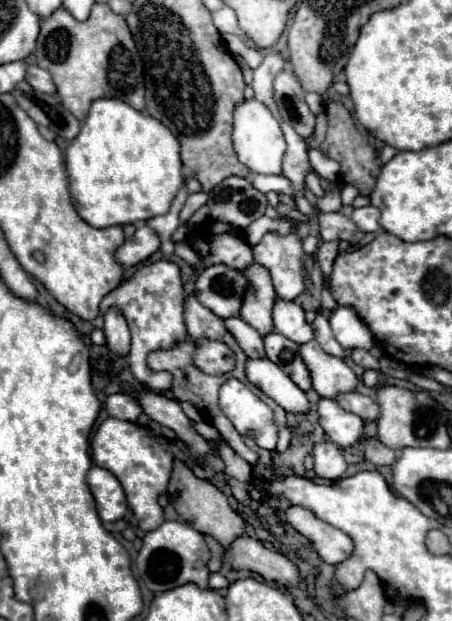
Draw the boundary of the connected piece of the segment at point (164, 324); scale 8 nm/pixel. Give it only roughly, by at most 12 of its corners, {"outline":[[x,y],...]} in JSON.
{"outline":[[160,260],[112,290],[130,328],[128,362],[152,392],[172,388],[150,352],[188,340],[180,268]]}

